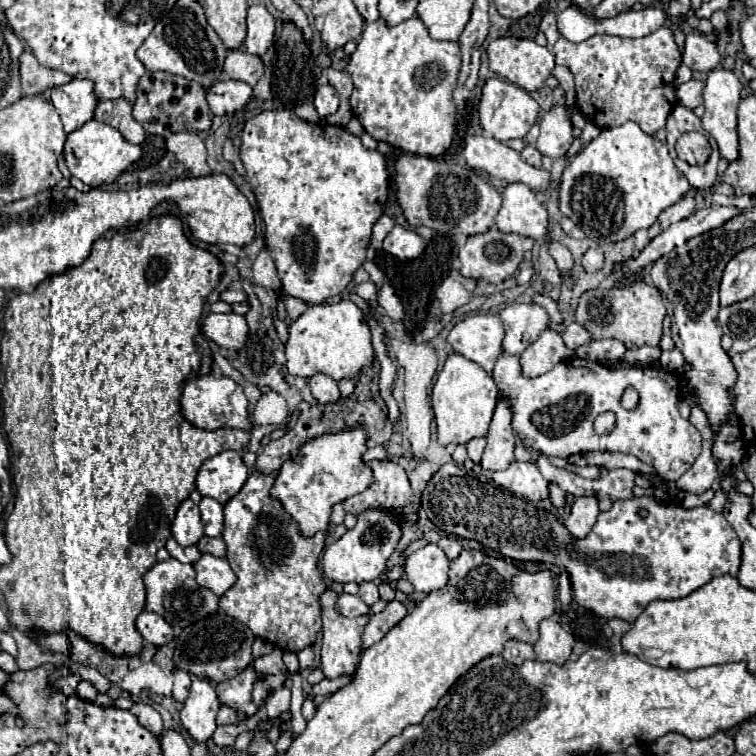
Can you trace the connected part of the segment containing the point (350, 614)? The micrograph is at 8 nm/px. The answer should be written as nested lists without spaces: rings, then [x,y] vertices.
[[[341,594],[339,602],[337,602],[337,610],[347,616],[347,618],[355,618],[361,614],[369,614],[369,606],[361,600],[359,594]]]

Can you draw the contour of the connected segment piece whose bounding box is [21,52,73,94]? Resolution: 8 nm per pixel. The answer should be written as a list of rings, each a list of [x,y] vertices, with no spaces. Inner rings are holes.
[[[31,52],[21,56],[21,86],[23,94],[41,94],[49,88],[71,82],[73,78],[63,71],[43,68]]]

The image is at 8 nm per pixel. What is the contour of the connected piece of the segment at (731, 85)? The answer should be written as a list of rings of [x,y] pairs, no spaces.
[[[715,68],[707,74],[705,80],[705,88],[703,88],[703,106],[705,106],[705,114],[703,114],[703,130],[707,130],[707,134],[711,134],[721,150],[721,156],[725,160],[735,160],[739,156],[737,152],[737,106],[741,100],[741,82],[739,78],[727,70],[727,68]]]

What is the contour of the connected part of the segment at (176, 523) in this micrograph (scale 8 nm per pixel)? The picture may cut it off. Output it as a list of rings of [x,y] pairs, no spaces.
[[[191,498],[181,502],[171,526],[171,534],[179,546],[193,546],[203,538],[203,522],[199,506]]]

